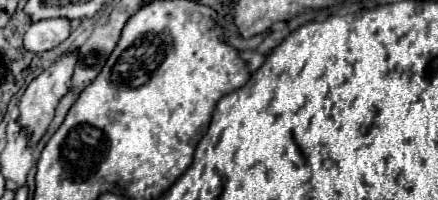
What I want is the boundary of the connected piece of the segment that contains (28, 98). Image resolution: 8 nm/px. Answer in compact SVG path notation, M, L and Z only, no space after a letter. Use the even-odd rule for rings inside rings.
M69 51L65 53L59 61L55 61L53 65L49 65L47 69L43 69L43 73L39 77L35 77L29 87L25 89L21 101L19 101L19 123L29 129L31 133L31 145L35 145L47 131L51 119L53 119L53 113L55 113L55 107L57 103L61 101L61 97L65 97L69 93L69 87L71 87L71 75L73 75L73 69L75 69L75 63L77 63L77 53L75 51Z

